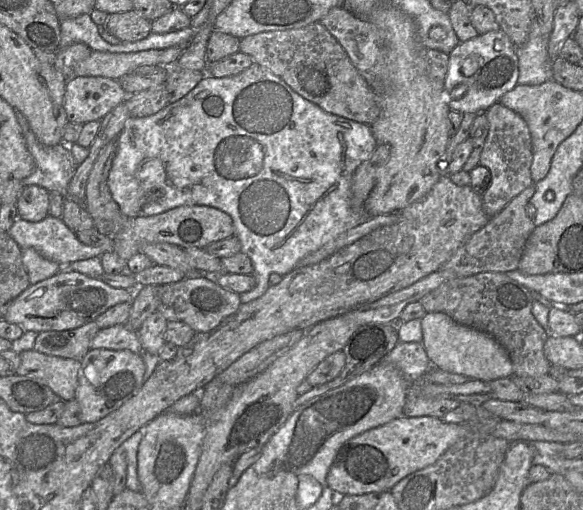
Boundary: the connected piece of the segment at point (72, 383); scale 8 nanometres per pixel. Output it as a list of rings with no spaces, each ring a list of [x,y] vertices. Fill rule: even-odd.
[[[33,349],[19,353],[17,375],[36,379],[49,387],[58,400],[75,398],[81,360],[45,355]]]

